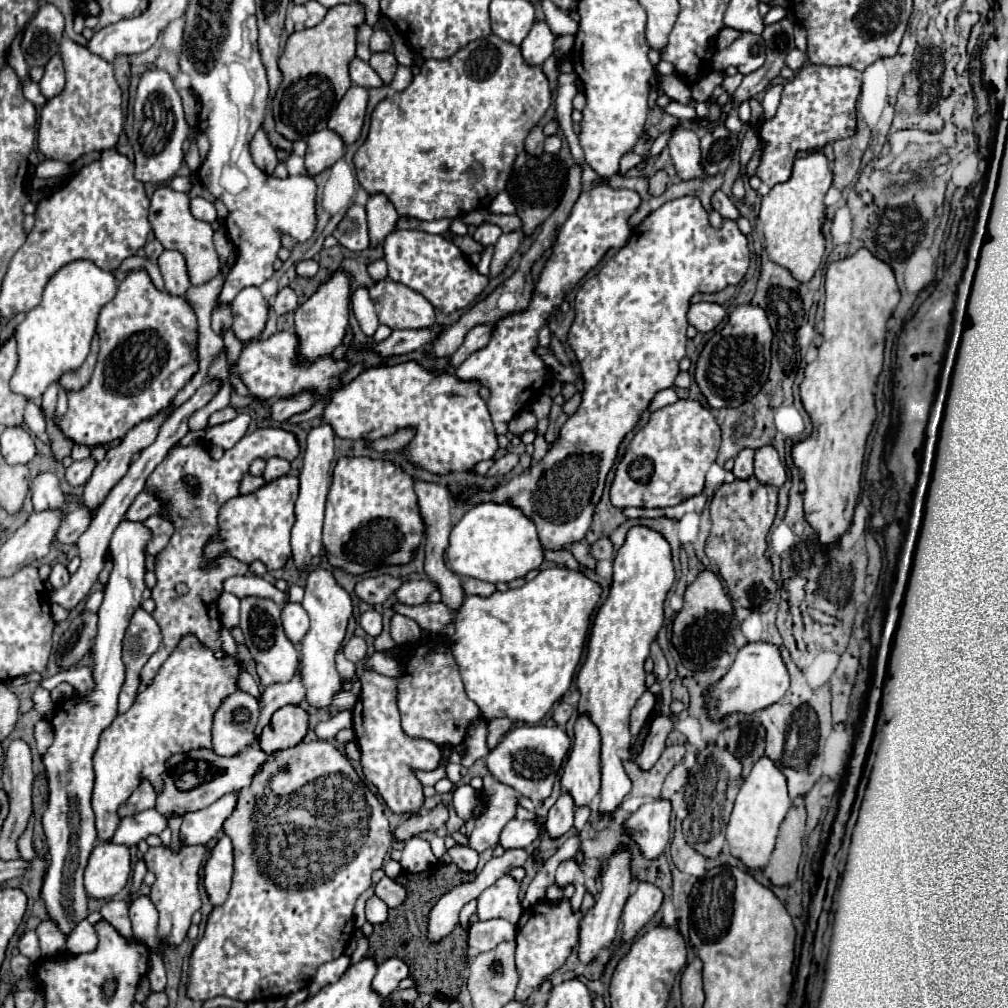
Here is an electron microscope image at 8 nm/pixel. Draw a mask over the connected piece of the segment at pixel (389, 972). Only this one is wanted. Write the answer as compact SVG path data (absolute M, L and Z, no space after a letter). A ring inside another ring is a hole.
M387 959L383 965L377 967L377 975L373 977L373 991L377 991L381 997L387 997L393 993L401 979L409 975L409 967L401 959Z

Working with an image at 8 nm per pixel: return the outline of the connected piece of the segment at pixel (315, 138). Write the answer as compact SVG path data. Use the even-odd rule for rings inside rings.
M329 129L317 131L307 139L305 169L311 177L319 175L321 171L329 169L337 159L341 159L343 153L345 153L345 143L335 131Z

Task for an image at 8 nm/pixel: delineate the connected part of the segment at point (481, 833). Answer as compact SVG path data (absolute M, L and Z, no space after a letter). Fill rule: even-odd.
M491 773L483 777L483 783L485 783L483 791L487 793L489 789L495 789L495 795L487 799L487 813L477 817L475 827L469 835L469 845L477 853L497 845L503 827L507 825L507 821L515 817L515 805L517 805L517 799L511 799L515 791L499 783Z

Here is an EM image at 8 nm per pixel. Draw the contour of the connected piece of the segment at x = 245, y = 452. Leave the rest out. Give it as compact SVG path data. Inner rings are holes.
M263 427L245 435L235 447L227 449L219 461L215 461L209 455L209 447L205 443L175 445L167 453L167 457L155 467L155 471L149 475L145 483L145 491L153 491L153 495L157 495L161 503L165 503L165 511L161 513L161 517L173 523L175 533L167 543L167 547L155 557L157 585L153 587L155 611L151 615L159 623L163 639L159 649L151 655L151 659L141 671L143 685L149 685L155 679L163 661L173 653L173 649L185 635L195 635L197 639L201 639L201 643L205 643L205 647L209 647L213 655L217 655L217 659L225 657L225 651L219 639L221 621L219 621L217 601L223 593L223 581L231 576L245 575L249 571L249 565L229 557L225 552L215 560L213 569L205 571L203 547L217 533L217 513L221 505L239 495L239 483L255 459L281 457L281 459L293 461L297 455L299 455L299 443L291 431L277 429L277 427ZM189 475L195 477L197 487L185 481L185 477ZM177 583L185 583L189 587L189 593L179 597L173 591Z

